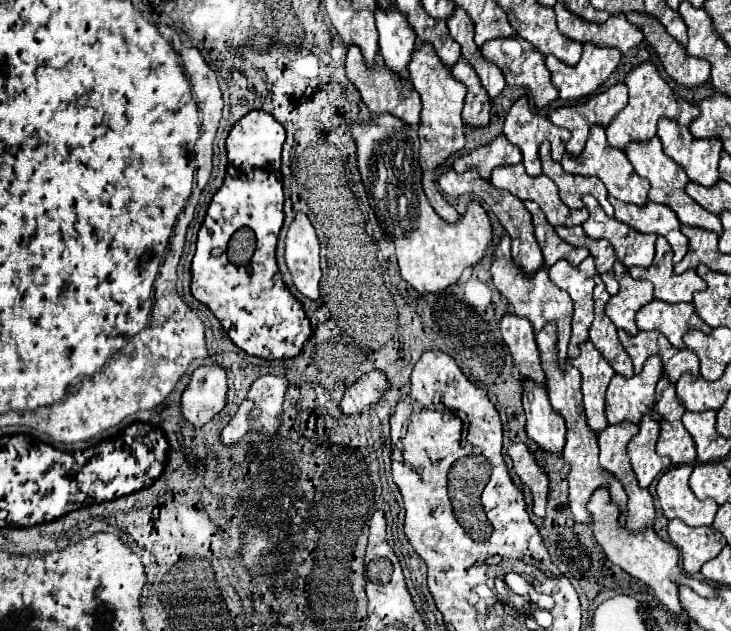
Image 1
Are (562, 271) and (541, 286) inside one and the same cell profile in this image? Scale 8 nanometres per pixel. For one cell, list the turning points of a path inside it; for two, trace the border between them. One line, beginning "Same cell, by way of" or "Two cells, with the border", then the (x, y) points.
Two cells, with the border (549, 268), (550, 279), (560, 289), (566, 291), (574, 302), (567, 359)

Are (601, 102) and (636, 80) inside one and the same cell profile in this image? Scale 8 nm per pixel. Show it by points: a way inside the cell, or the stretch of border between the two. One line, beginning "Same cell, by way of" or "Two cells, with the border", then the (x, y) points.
Two cells, with the border (605, 128), (609, 127), (611, 120), (628, 105), (629, 93), (625, 82)

